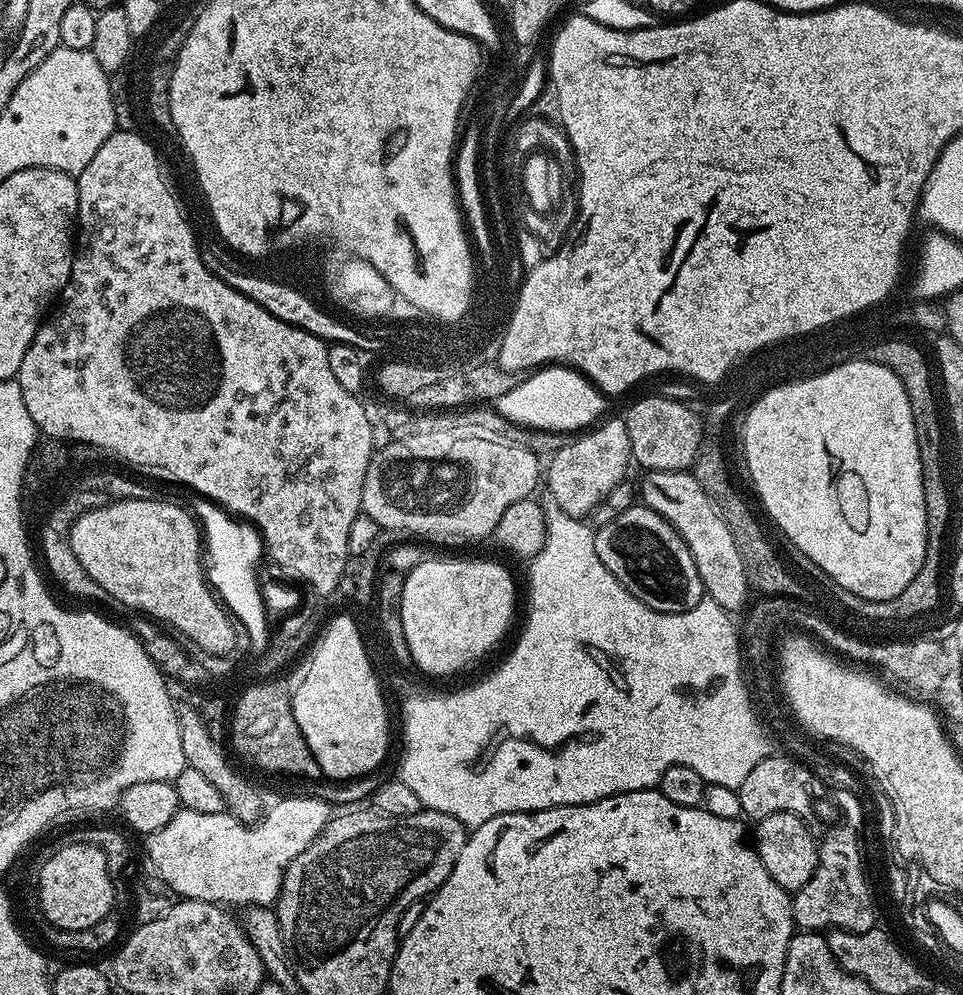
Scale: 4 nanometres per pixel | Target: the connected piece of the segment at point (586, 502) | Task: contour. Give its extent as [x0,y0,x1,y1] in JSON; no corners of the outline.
[546,419,633,517]

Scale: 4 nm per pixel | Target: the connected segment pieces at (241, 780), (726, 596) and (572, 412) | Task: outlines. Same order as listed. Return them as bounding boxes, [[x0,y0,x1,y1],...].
[[178,707,266,824],[638,471,744,607],[494,365,607,434]]

